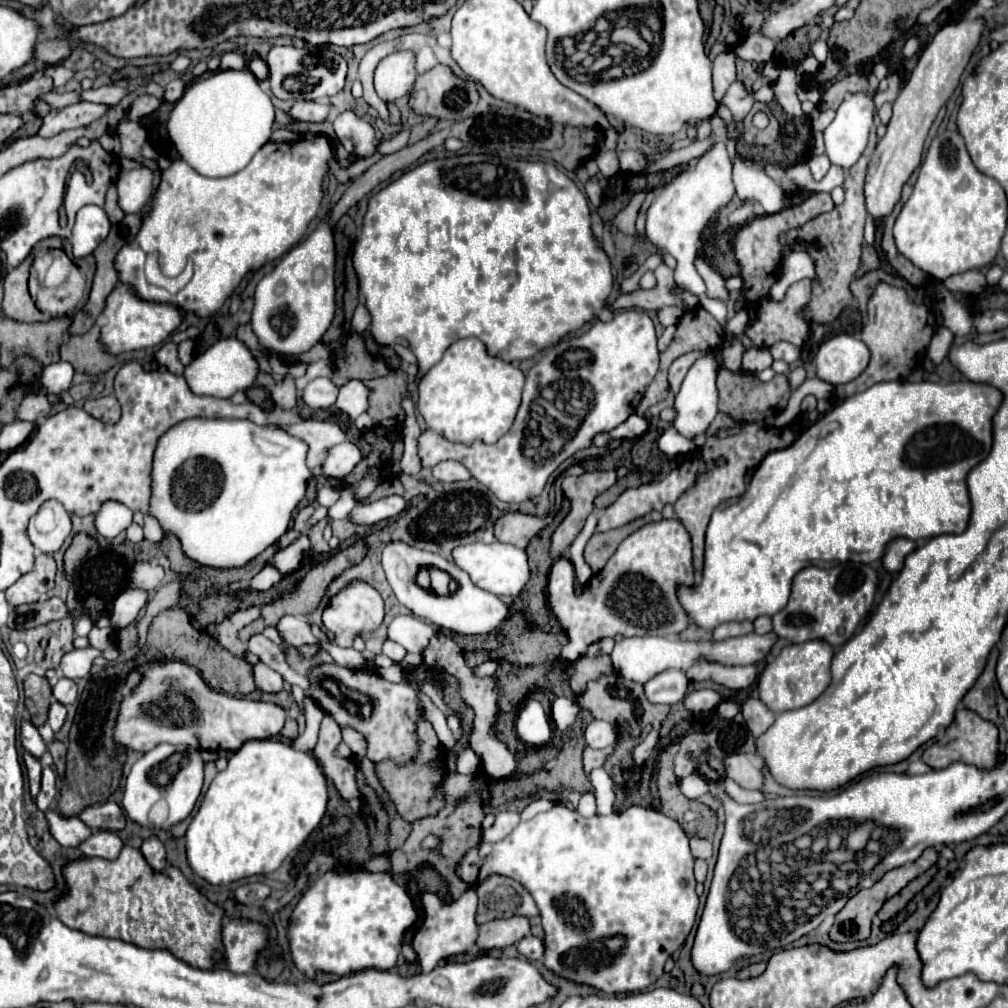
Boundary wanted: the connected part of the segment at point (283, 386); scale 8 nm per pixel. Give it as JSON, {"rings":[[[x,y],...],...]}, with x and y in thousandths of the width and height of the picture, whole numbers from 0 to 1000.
{"rings":[[[283,374],[279,380],[273,382],[269,394],[271,394],[271,398],[273,398],[279,406],[283,406],[283,408],[291,406],[291,404],[295,402],[295,386],[293,386],[293,378],[291,378],[289,374]]]}

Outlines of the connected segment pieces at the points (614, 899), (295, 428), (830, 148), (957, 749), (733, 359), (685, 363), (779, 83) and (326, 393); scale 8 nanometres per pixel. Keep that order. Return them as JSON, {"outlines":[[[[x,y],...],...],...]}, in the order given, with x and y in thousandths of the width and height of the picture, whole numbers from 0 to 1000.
{"outlines":[[[[553,797],[543,807],[535,807],[527,814],[517,814],[509,822],[509,826],[505,830],[501,830],[499,834],[495,834],[495,836],[479,836],[477,834],[477,838],[471,838],[469,842],[465,842],[465,846],[461,846],[461,850],[457,852],[457,870],[461,870],[461,874],[465,874],[465,880],[473,880],[477,874],[481,874],[481,870],[487,870],[487,868],[499,868],[499,870],[505,870],[505,872],[517,876],[531,892],[535,906],[537,906],[537,918],[541,924],[541,957],[563,971],[588,977],[588,979],[608,987],[608,985],[622,985],[622,983],[638,983],[644,977],[648,977],[658,967],[660,953],[668,947],[668,943],[672,943],[680,936],[680,932],[689,916],[691,902],[693,902],[693,888],[689,884],[688,856],[689,856],[689,852],[684,844],[682,828],[678,826],[678,822],[674,820],[672,814],[660,811],[656,805],[624,801],[618,807],[606,807],[602,811],[590,809],[590,811],[582,813],[574,805]]],[[[305,416],[299,418],[295,422],[277,422],[279,426],[283,426],[287,432],[303,438],[307,441],[305,447],[305,461],[307,465],[314,465],[322,453],[322,447],[328,441],[340,439],[342,438],[342,430],[334,420],[328,418],[314,418],[314,416]]],[[[848,92],[848,94],[840,94],[838,100],[834,102],[834,106],[830,108],[828,118],[824,120],[824,124],[818,128],[818,152],[822,156],[822,160],[834,168],[842,168],[856,152],[856,148],[860,146],[860,136],[862,136],[862,128],[866,124],[866,98],[856,94],[856,92]]],[[[953,701],[949,707],[947,707],[947,715],[945,719],[938,725],[938,731],[932,735],[936,739],[924,739],[918,743],[916,747],[916,755],[924,761],[924,763],[936,763],[947,755],[953,755],[953,757],[963,757],[963,759],[969,759],[969,761],[975,761],[975,763],[981,763],[987,759],[989,755],[989,721],[983,717],[983,715],[977,715],[973,713],[969,707]]],[[[729,338],[727,344],[715,344],[715,346],[709,346],[715,350],[717,354],[717,364],[725,366],[725,368],[735,368],[735,350],[739,348],[741,344],[735,342],[733,338]]],[[[686,348],[686,350],[674,354],[674,356],[664,364],[664,382],[666,382],[666,388],[672,390],[672,386],[674,386],[674,382],[676,382],[676,376],[680,374],[682,366],[684,366],[684,364],[688,362],[688,358],[693,356],[695,352],[697,352],[697,348]]],[[[785,66],[775,68],[775,74],[771,76],[771,80],[765,84],[767,86],[767,94],[769,100],[777,106],[777,110],[781,110],[787,116],[795,116],[798,114],[795,110],[795,102],[791,98],[791,72]]],[[[314,374],[314,376],[307,378],[307,382],[301,386],[301,398],[309,406],[324,406],[332,400],[334,388],[336,388],[336,384],[328,376]]]]}

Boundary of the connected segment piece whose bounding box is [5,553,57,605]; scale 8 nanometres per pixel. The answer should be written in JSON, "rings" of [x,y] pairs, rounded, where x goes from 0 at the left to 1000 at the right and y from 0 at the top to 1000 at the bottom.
{"rings":[[[37,549],[33,566],[19,572],[5,588],[7,596],[11,600],[23,600],[23,598],[35,598],[43,588],[53,584],[55,580],[55,568],[57,561],[55,555],[47,549]]]}

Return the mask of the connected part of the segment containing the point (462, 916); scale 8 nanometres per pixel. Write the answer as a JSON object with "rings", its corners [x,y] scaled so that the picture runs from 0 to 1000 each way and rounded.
{"rings":[[[465,882],[465,886],[459,886],[453,894],[449,894],[447,898],[441,898],[432,886],[422,886],[420,900],[422,900],[422,914],[410,930],[410,941],[418,951],[416,957],[420,965],[428,965],[438,951],[443,951],[453,945],[461,945],[471,939],[473,922],[475,922],[471,916],[473,888],[471,888],[471,882]]]}

